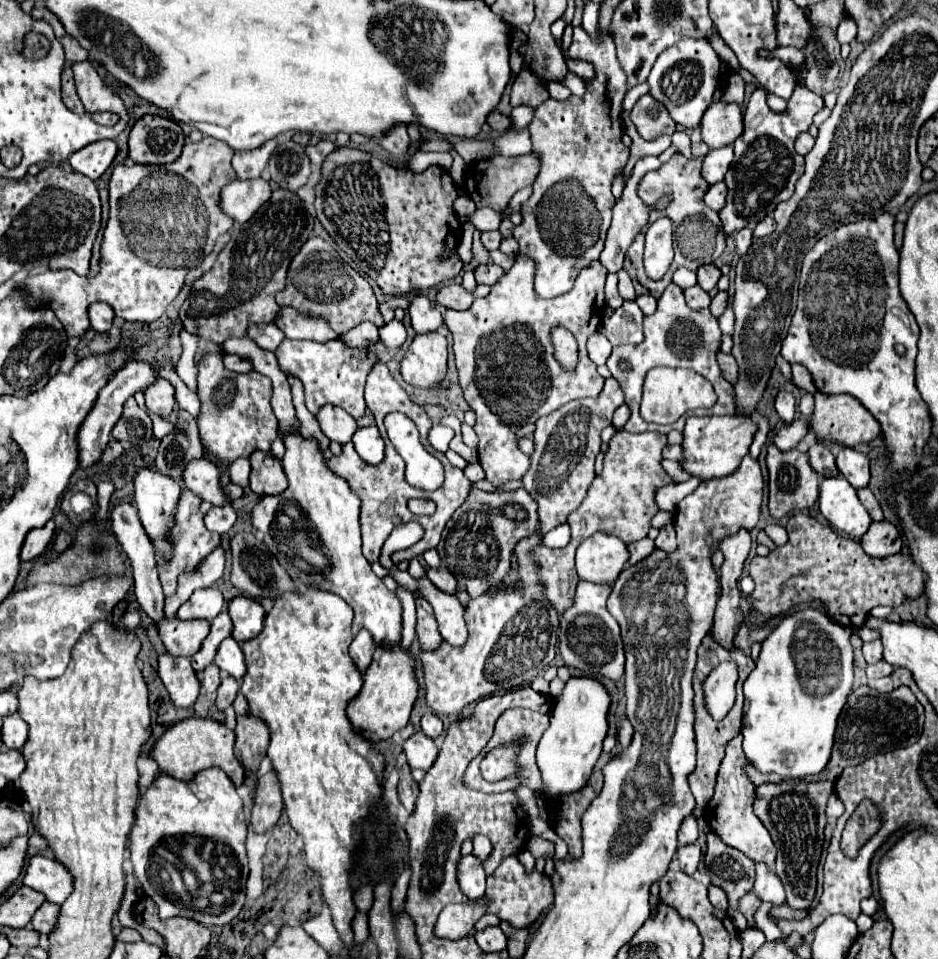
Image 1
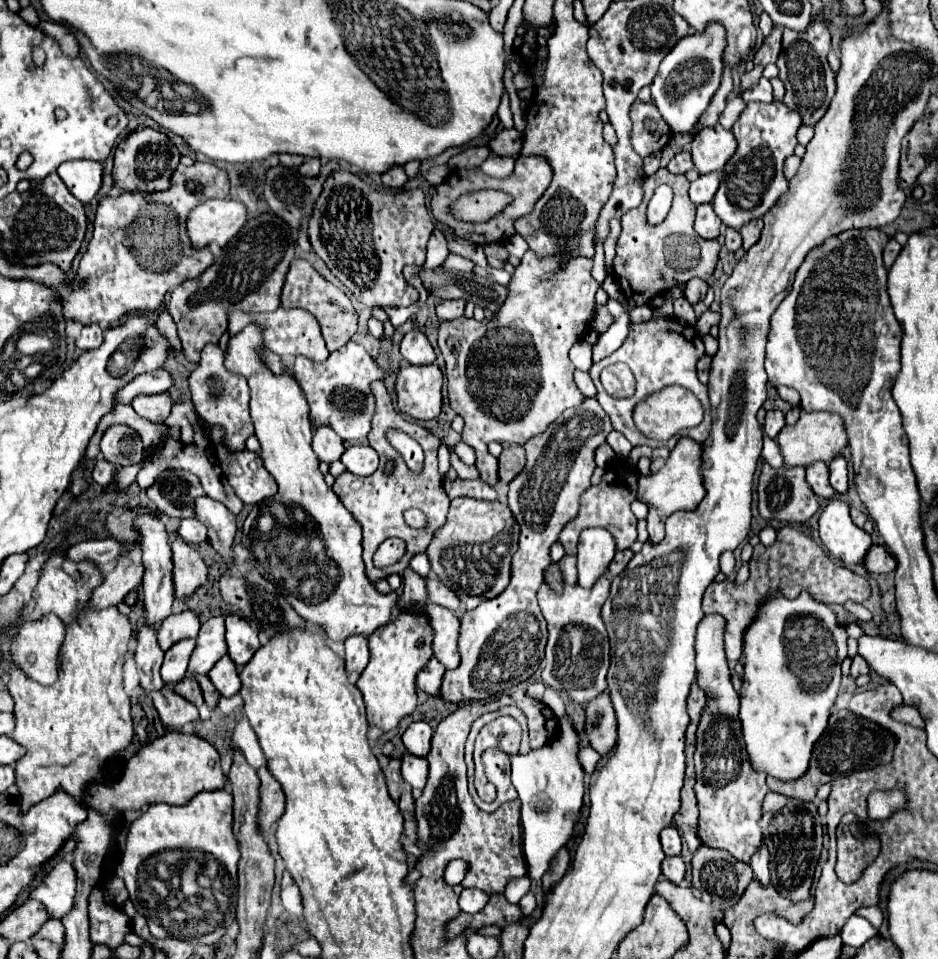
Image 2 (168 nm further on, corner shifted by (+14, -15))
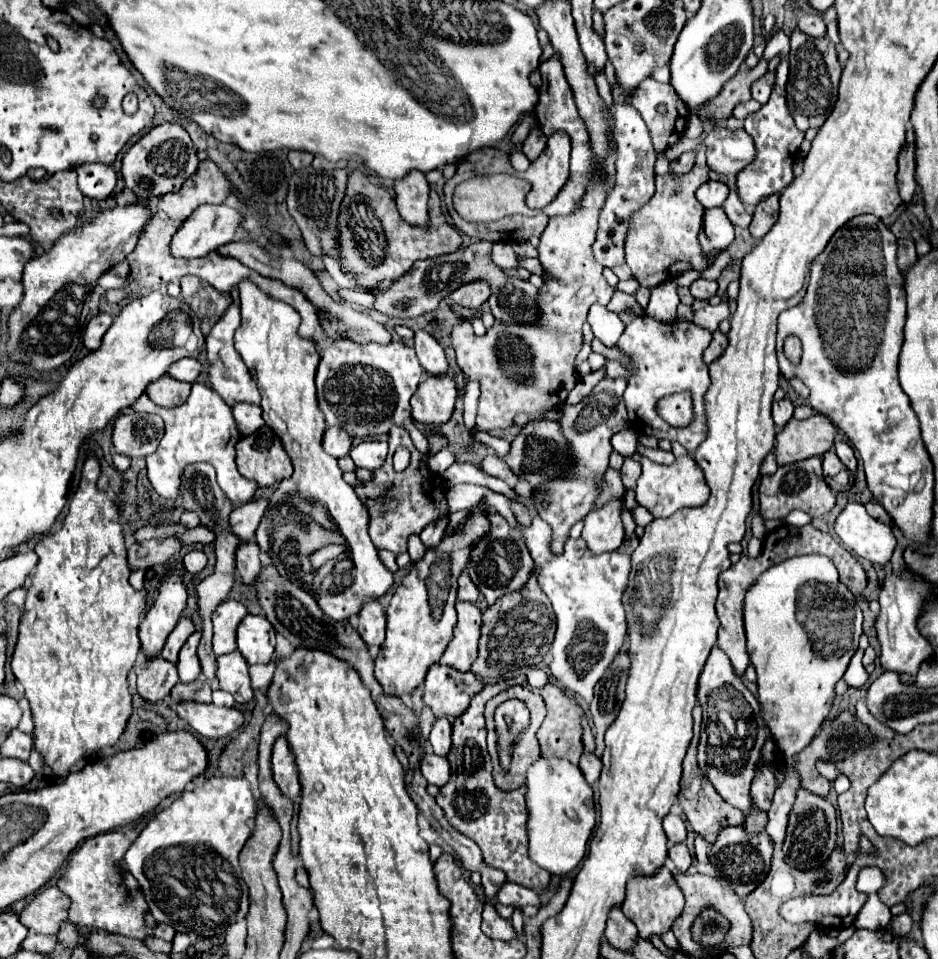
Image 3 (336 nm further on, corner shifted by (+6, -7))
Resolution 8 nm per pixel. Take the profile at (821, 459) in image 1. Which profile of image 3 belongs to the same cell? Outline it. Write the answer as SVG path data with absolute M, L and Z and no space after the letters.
M828 450L826 454L824 454L824 476L826 476L826 480L832 480L840 470L844 470L846 466L840 462L840 458L836 456L836 452L834 450Z

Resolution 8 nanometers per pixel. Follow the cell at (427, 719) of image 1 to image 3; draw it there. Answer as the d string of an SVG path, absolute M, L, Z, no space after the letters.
M446 718L436 720L436 724L432 726L432 732L428 736L428 744L432 746L432 750L438 756L448 756L448 752L452 748L452 724Z

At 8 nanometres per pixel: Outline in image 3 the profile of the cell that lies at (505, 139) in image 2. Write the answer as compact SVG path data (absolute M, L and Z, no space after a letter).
M534 128L532 130L532 134L528 136L528 140L524 142L524 146L522 146L522 152L530 158L530 160L536 160L540 154L542 154L542 150L546 148L546 136L544 136L544 132L540 130L540 128Z

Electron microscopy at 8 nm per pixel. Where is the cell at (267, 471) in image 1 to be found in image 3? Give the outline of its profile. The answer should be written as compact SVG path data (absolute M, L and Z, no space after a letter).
M270 426L258 428L254 434L244 436L236 444L236 464L238 464L238 470L242 476L256 480L260 486L272 486L272 484L282 482L284 478L288 478L292 474L290 456L286 454L280 438L276 436L276 432Z

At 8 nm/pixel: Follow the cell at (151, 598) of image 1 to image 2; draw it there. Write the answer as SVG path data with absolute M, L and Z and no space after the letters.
M144 622L136 630L136 638L138 638L138 648L136 648L134 660L136 660L136 668L140 676L140 686L146 692L160 690L164 686L164 680L160 678L160 664L162 664L164 652L158 644L156 628Z

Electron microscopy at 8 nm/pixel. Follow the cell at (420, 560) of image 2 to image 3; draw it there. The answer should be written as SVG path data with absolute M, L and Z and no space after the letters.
M448 516L444 520L438 520L436 524L432 522L432 524L428 524L428 528L424 528L420 538L426 544L426 548L434 548L442 540L442 536L446 532L446 526L448 526Z

